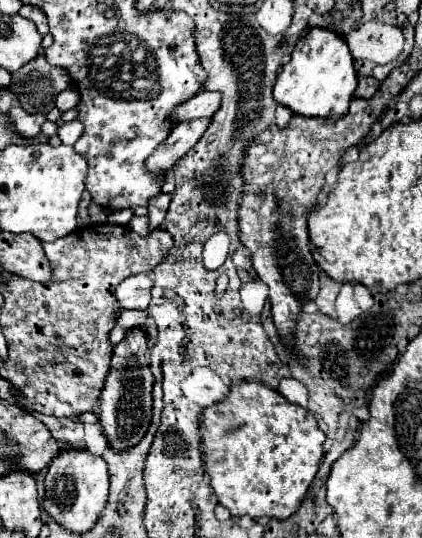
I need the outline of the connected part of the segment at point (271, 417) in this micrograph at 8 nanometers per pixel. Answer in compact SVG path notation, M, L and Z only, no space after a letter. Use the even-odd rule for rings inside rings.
M241 381L241 383L233 383L233 385L231 385L231 391L225 395L223 401L213 403L211 407L203 409L203 423L201 423L201 425L207 429L207 435L203 437L203 445L205 445L203 467L205 467L205 473L209 475L209 485L211 485L211 489L215 491L217 501L219 501L223 507L227 507L229 513L233 513L233 517L249 515L251 519L259 519L259 517L287 519L287 517L291 517L291 515L299 509L299 505L301 505L301 501L303 501L303 497L305 497L305 493L307 493L307 489L309 489L313 477L315 477L317 471L319 471L321 459L323 459L325 433L319 429L319 423L317 423L317 419L313 417L313 413L309 413L307 409L303 409L303 407L299 407L299 405L287 401L279 391L267 387L267 385L259 383L259 381Z

